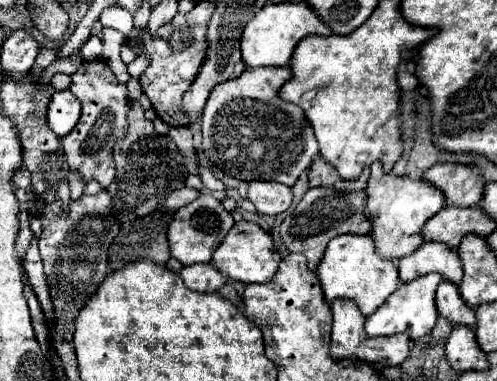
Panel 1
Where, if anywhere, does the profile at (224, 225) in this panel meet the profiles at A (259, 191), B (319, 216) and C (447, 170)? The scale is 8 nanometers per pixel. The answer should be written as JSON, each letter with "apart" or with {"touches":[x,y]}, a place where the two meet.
{"A":"apart","B":"apart","C":"apart"}

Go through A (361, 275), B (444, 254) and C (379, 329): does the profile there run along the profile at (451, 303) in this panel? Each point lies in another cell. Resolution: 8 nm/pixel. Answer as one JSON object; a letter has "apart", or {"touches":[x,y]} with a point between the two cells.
{"A":"apart","B":{"touches":[451,281]},"C":{"touches":[435,298]}}

